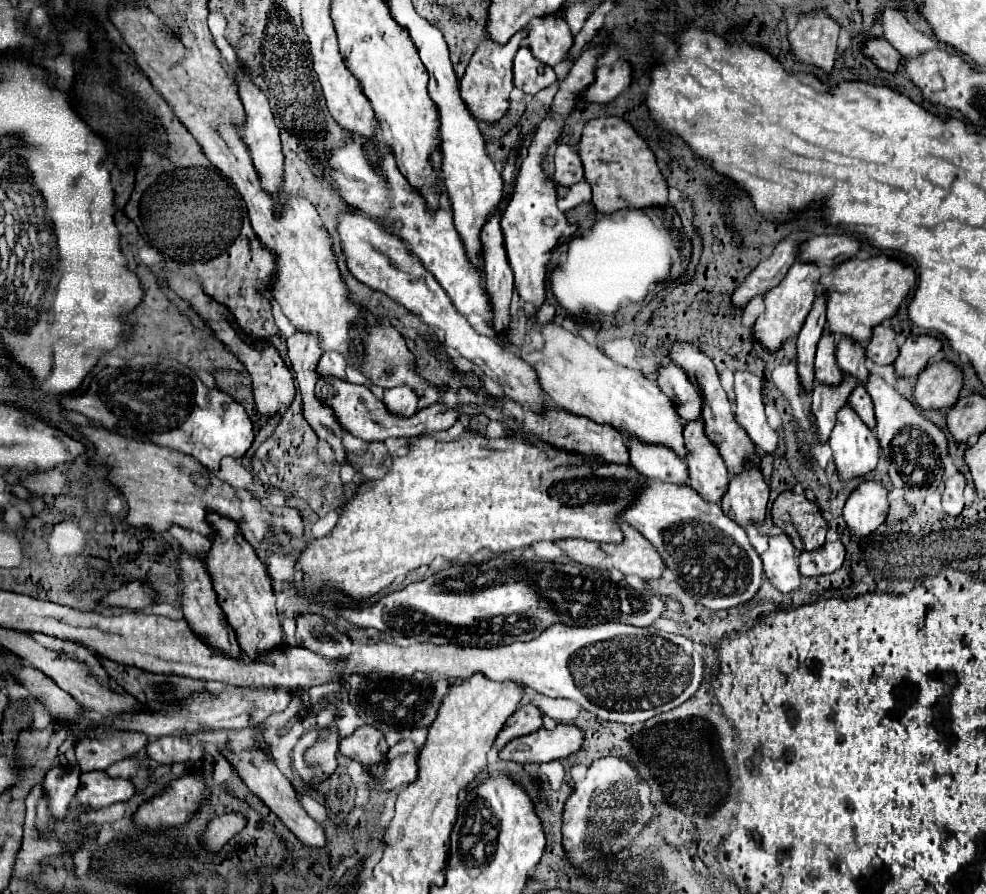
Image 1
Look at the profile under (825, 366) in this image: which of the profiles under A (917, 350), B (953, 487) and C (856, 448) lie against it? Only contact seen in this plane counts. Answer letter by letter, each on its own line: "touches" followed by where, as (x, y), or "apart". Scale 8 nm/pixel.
A: apart
B: apart
C: apart

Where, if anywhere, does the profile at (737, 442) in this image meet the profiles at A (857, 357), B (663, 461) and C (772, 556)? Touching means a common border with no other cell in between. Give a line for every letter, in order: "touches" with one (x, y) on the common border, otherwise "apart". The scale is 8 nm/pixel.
A: apart
B: apart
C: apart

